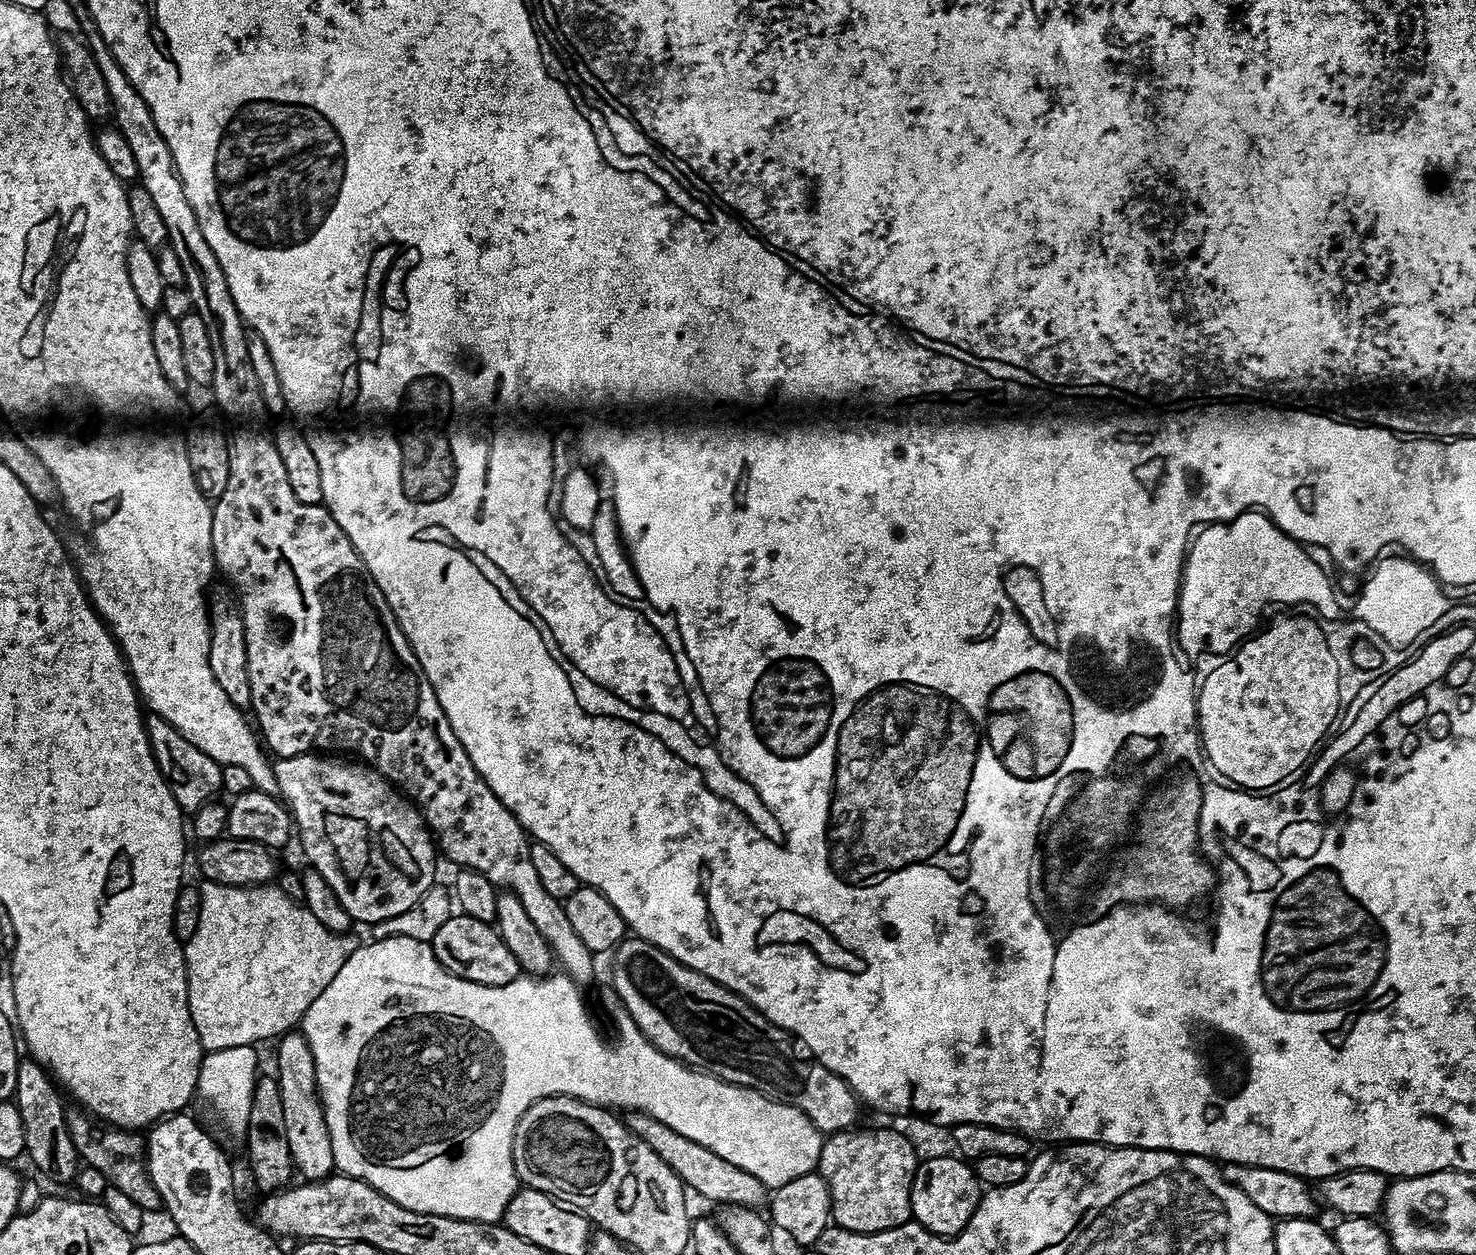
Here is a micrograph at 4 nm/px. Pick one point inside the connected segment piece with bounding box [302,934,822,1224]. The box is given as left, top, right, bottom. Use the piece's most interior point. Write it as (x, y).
(424, 1077)

